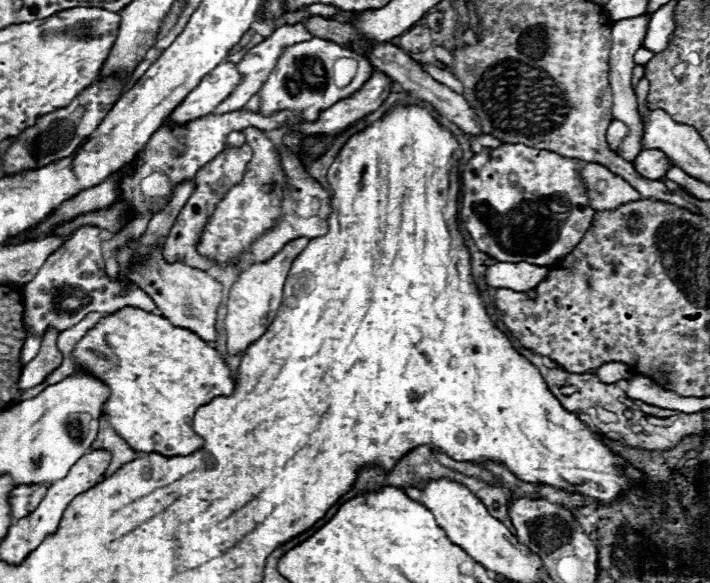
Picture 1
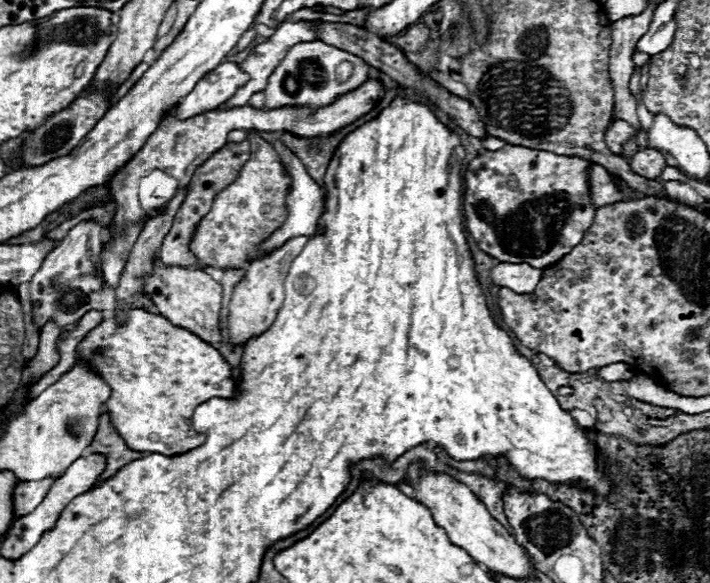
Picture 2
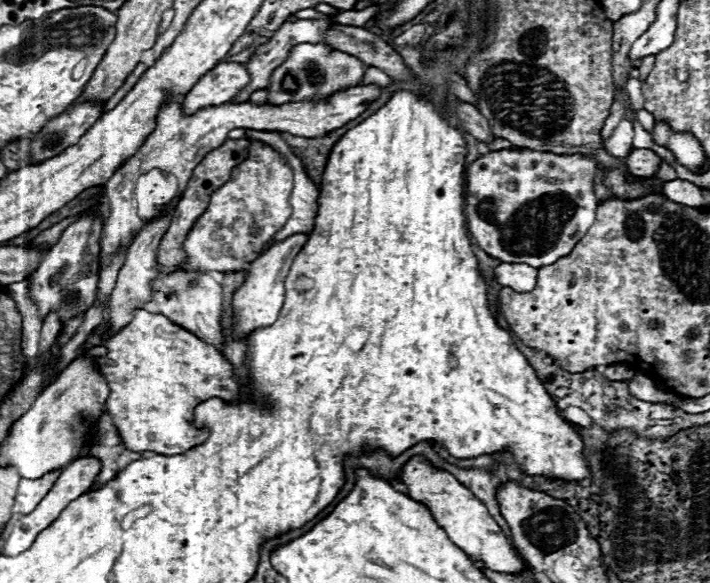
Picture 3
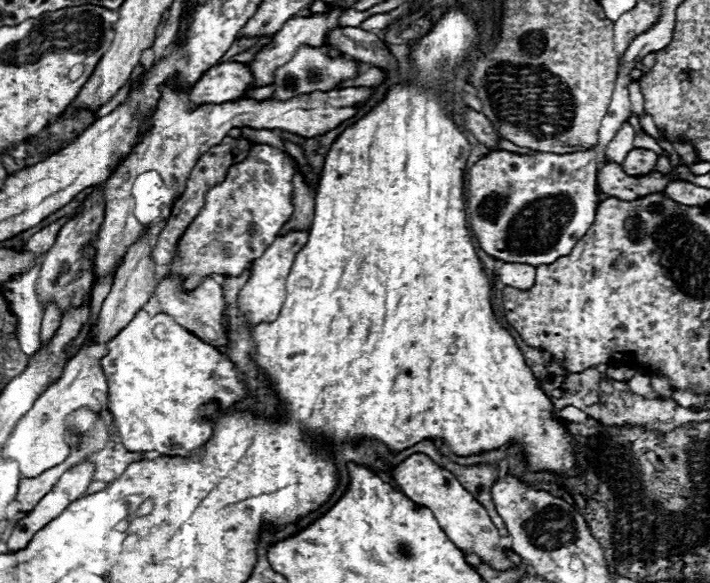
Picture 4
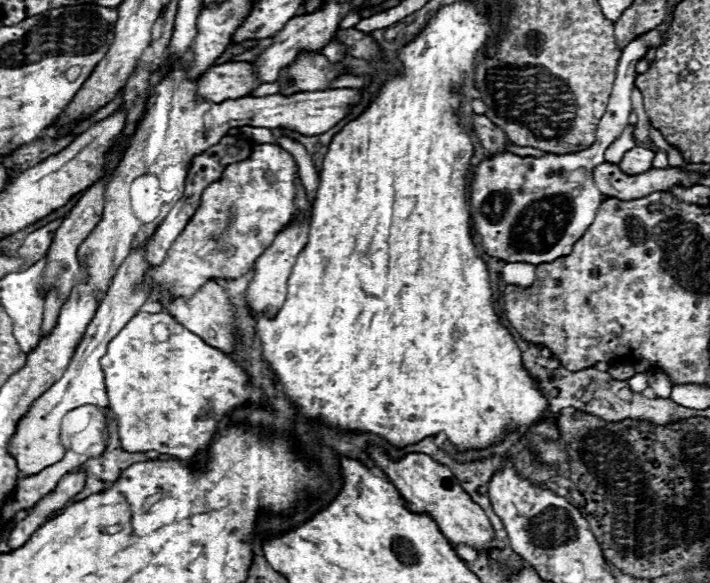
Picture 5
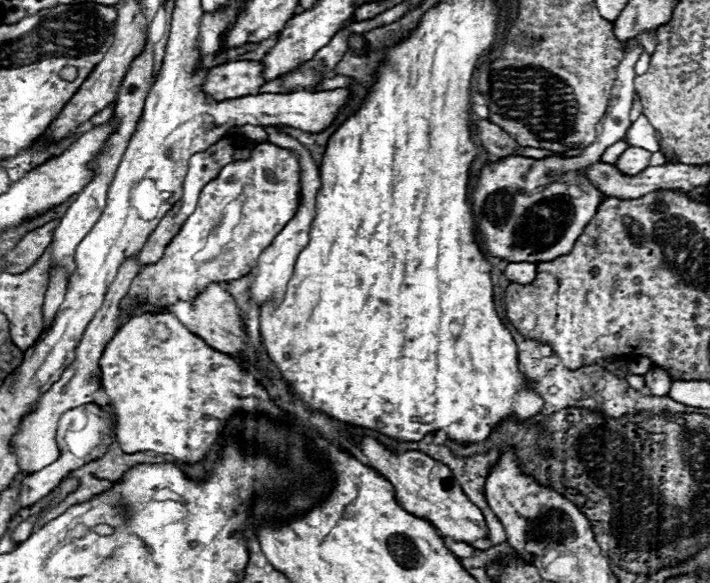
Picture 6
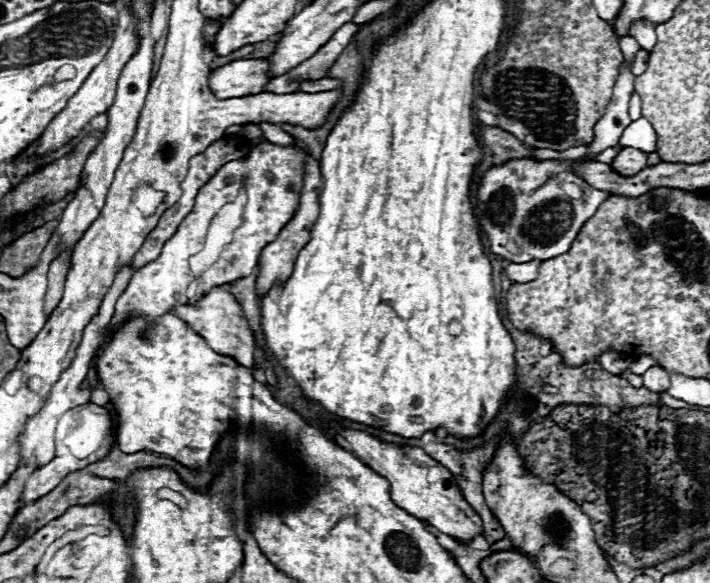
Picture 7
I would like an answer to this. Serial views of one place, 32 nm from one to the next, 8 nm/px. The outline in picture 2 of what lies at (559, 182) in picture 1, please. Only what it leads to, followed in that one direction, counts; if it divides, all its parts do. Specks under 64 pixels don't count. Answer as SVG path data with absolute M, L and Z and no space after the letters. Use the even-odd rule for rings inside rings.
M506 144L500 150L486 150L484 154L478 154L474 160L468 162L468 166L464 168L464 202L462 202L462 216L466 218L466 230L470 232L470 236L474 238L474 242L478 244L478 248L482 252L486 252L488 256L500 260L500 262L528 262L530 266L536 268L544 268L544 266L552 266L556 264L562 256L566 256L568 252L572 252L572 248L582 240L582 236L586 234L586 230L592 226L594 222L594 212L596 208L592 206L592 198L588 192L588 168L593 163L582 158L570 158L570 156L558 156L554 152L544 152L544 150L532 150L526 146L514 146L514 144Z

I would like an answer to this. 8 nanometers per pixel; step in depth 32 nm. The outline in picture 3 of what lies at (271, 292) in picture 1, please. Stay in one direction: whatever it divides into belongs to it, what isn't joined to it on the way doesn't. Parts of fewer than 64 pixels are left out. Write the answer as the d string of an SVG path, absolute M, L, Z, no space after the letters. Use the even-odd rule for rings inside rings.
M306 234L290 236L284 242L274 244L270 250L266 250L254 262L250 262L246 280L234 292L232 304L230 304L232 310L234 310L234 318L236 318L234 334L238 338L250 336L254 330L264 328L264 326L270 326L276 320L276 316L278 316L278 312L280 312L280 308L284 304L284 278L286 278L286 274L288 274L288 270L292 266L292 260L298 256L298 252L304 248L306 242L308 242L308 236Z

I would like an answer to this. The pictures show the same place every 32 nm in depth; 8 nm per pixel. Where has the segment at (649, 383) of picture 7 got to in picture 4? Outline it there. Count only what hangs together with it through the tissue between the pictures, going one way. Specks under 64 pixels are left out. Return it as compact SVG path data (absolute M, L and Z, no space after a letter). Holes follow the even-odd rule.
M650 376L650 380L652 380L652 388L656 390L656 392L660 392L662 396L670 396L672 394L672 388L670 388L670 384L668 384L668 378L664 378L664 376Z

